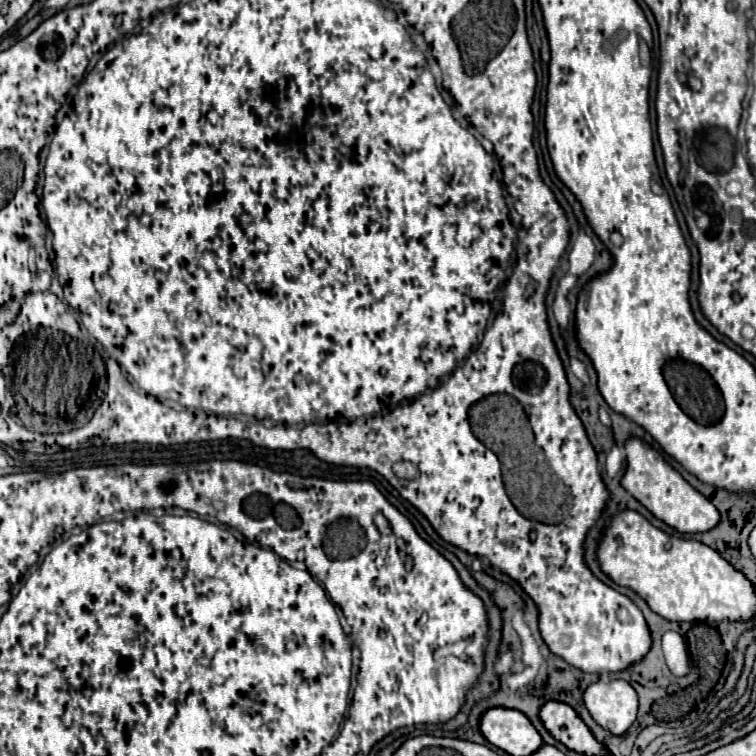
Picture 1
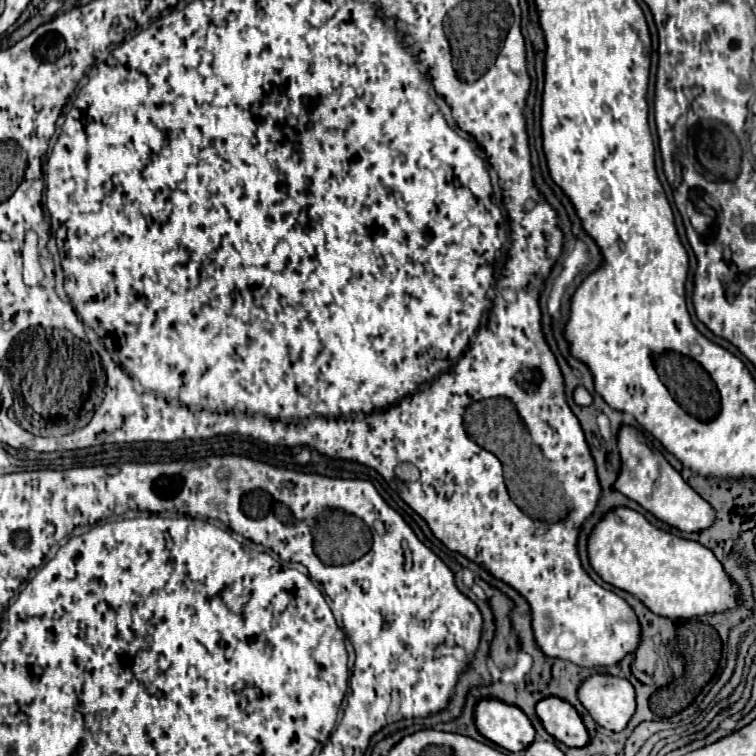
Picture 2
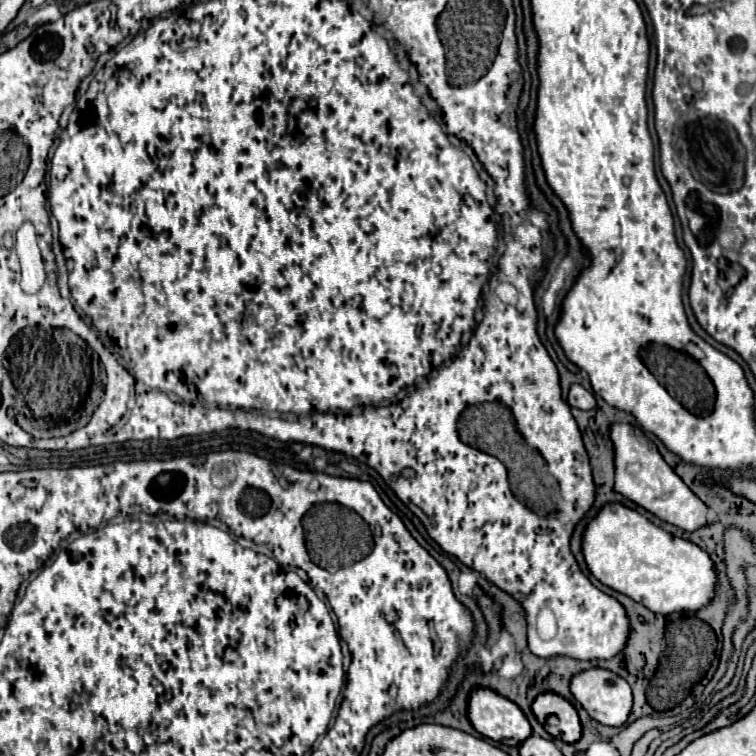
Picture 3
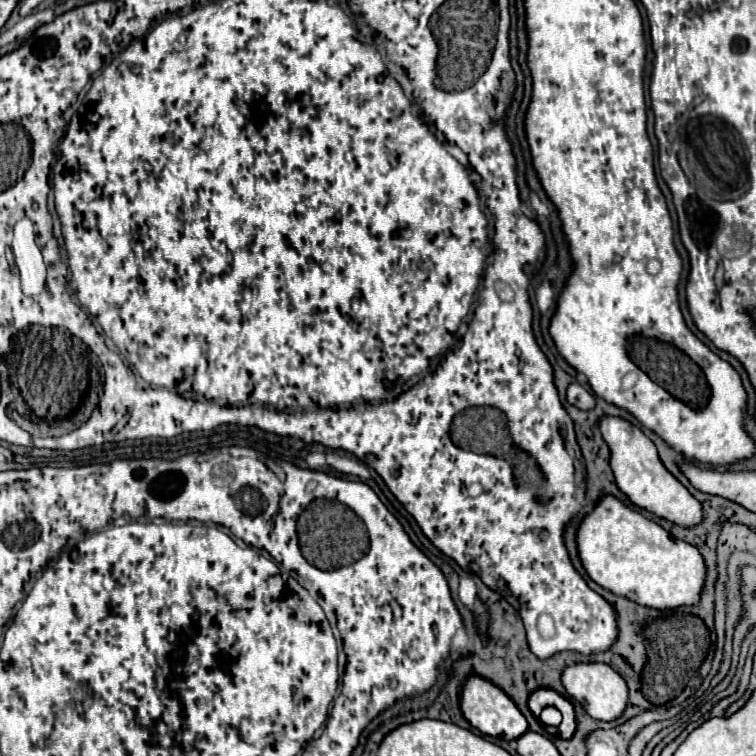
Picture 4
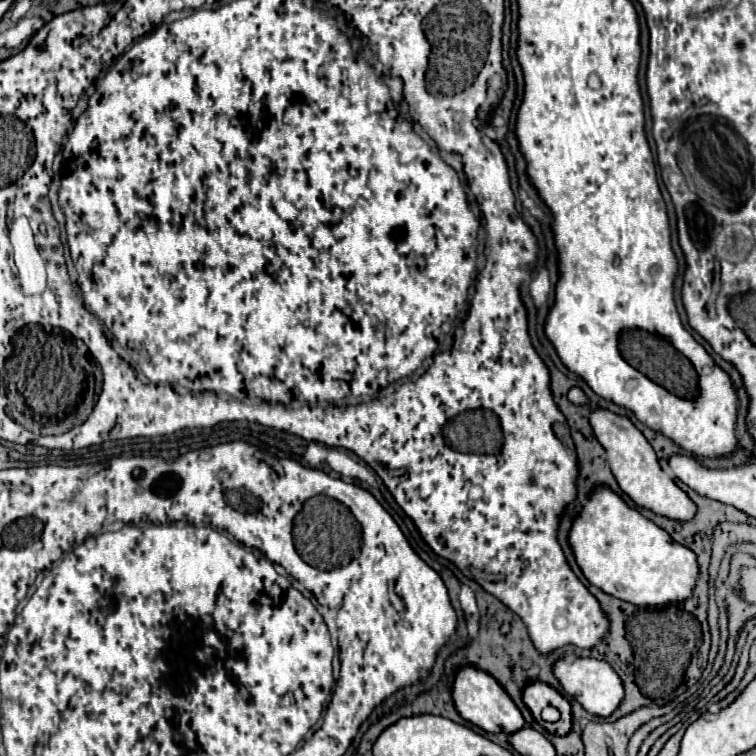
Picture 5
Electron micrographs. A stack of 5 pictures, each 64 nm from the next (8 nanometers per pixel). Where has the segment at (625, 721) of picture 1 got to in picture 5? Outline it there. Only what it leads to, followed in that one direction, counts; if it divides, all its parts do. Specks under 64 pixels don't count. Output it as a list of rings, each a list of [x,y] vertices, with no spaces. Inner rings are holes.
[[[576,658],[574,662],[566,662],[566,660],[558,660],[554,664],[554,674],[560,680],[564,692],[572,698],[576,698],[584,710],[592,716],[600,716],[600,718],[608,718],[610,714],[616,712],[616,708],[620,706],[620,702],[624,700],[624,686],[620,676],[610,668],[608,662],[604,660],[594,660],[594,658]]]

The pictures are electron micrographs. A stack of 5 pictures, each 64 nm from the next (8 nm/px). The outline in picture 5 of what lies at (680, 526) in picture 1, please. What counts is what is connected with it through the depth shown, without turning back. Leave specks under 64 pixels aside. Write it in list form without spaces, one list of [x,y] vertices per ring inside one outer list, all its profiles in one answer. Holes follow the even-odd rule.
[[[594,410],[590,416],[590,424],[594,428],[596,438],[606,448],[608,462],[610,462],[612,474],[616,476],[620,490],[626,492],[634,500],[636,506],[652,510],[654,514],[660,514],[660,516],[666,516],[666,518],[678,520],[678,522],[688,522],[696,516],[696,504],[660,468],[654,448],[650,446],[650,442],[644,438],[644,434],[628,418],[618,416],[610,410]]]

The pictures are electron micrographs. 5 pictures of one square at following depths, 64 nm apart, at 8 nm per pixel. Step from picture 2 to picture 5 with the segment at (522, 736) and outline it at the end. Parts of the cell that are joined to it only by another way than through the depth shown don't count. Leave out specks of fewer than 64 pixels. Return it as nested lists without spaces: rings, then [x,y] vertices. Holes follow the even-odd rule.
[[[466,666],[456,674],[452,698],[460,716],[472,722],[474,726],[482,728],[484,732],[514,734],[520,728],[524,728],[524,718],[520,716],[520,710],[516,708],[516,704],[512,704],[512,698],[504,692],[504,688],[500,688],[500,684],[492,676],[488,676],[486,672],[474,666]]]

